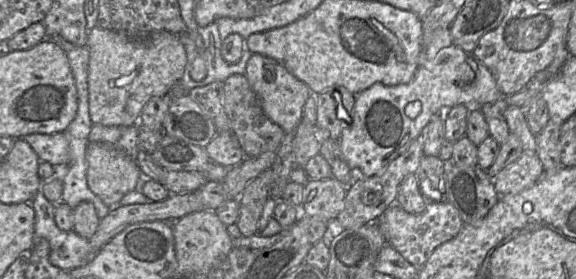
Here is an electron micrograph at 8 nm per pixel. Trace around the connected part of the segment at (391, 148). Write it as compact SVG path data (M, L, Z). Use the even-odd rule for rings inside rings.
M452 45L441 49L432 60L425 60L421 56L421 64L409 83L386 86L377 82L355 95L352 123L342 130L339 139L340 150L346 163L354 172L354 177L380 175L394 159L407 150L434 114L444 113L449 108L461 104L466 105L468 109L492 104L503 97L494 77L481 60L473 52L466 52Z

